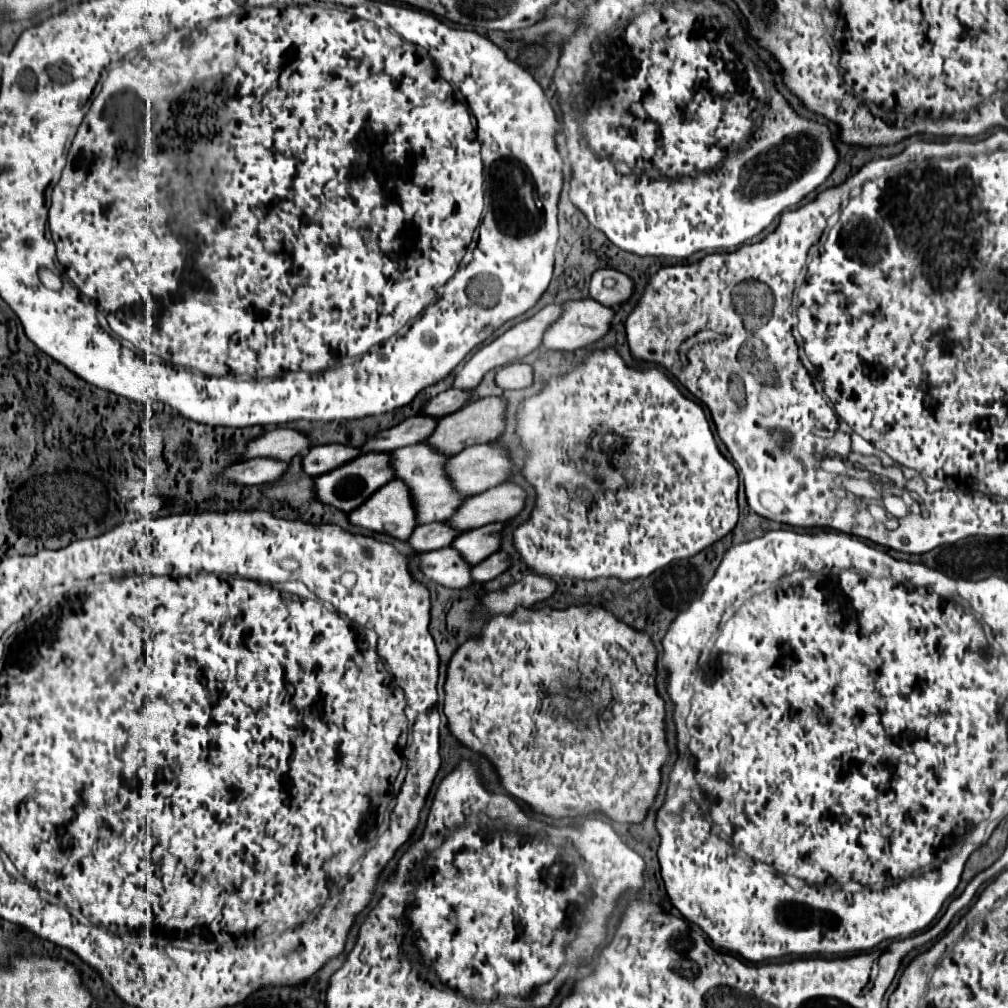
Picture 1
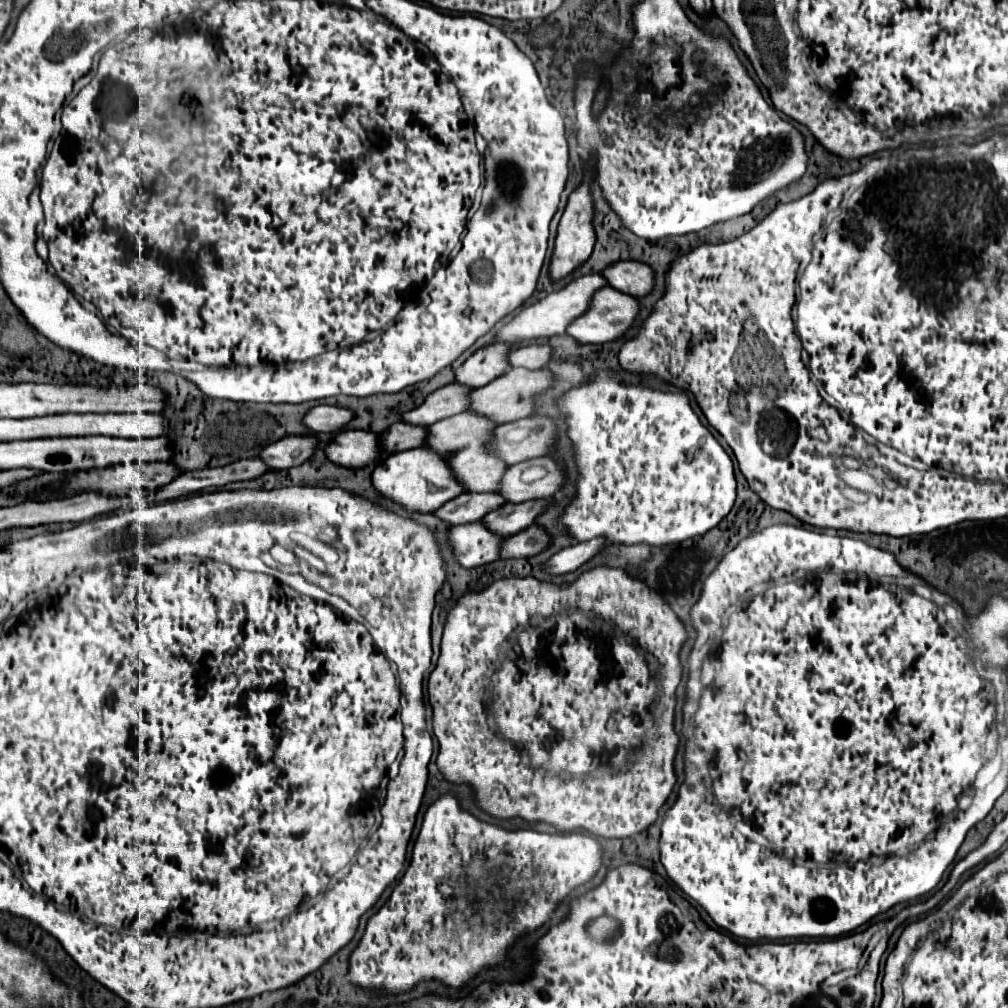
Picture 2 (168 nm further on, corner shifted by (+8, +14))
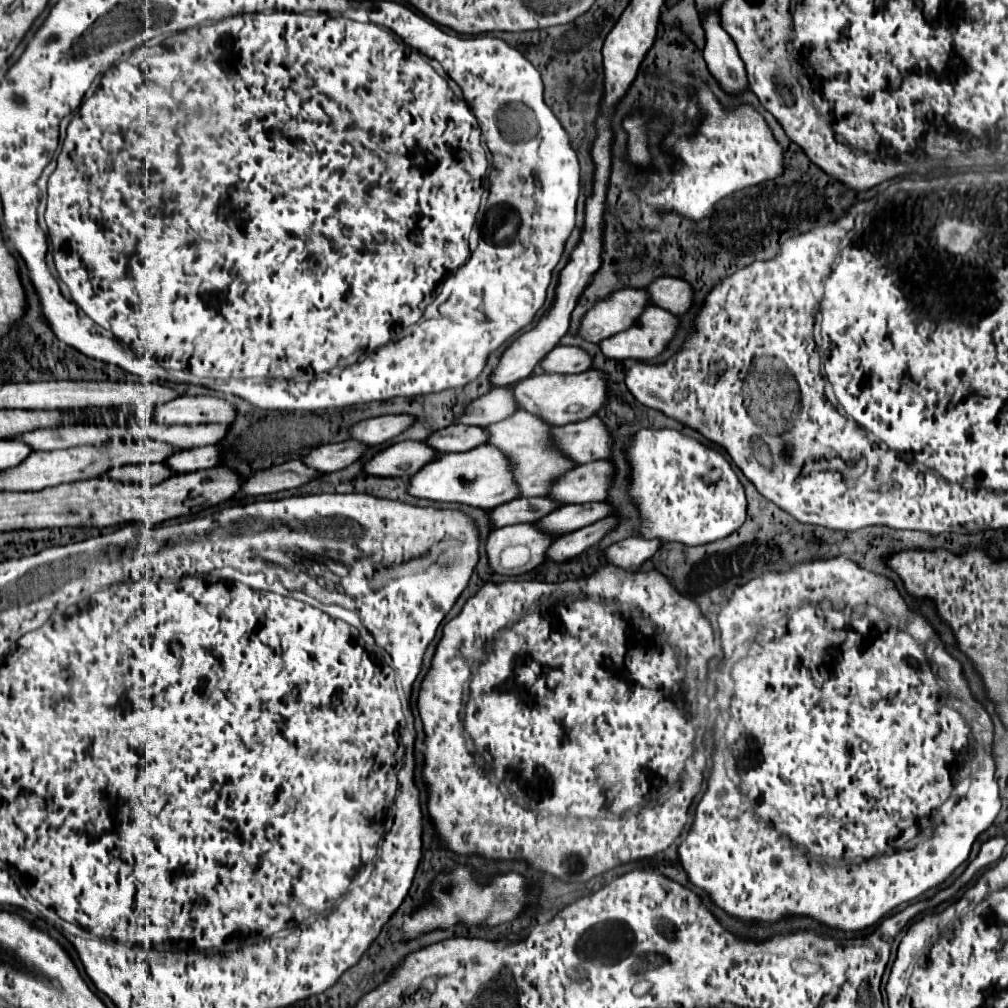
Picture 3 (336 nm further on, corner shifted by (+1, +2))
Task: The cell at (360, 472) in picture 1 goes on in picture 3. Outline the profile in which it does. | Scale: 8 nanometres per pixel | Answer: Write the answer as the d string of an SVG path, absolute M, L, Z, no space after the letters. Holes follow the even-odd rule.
M453 424L449 428L437 430L429 436L427 444L435 448L437 452L467 452L481 444L485 444L489 438L487 430L481 426L467 426L467 424Z

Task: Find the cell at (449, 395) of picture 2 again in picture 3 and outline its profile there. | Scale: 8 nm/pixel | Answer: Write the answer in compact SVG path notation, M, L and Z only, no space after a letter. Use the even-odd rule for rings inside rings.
M495 388L489 394L471 402L459 422L473 426L489 426L513 416L517 410L519 406L511 388Z

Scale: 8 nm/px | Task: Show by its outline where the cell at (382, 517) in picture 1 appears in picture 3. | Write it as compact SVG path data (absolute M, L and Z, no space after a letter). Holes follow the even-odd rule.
M483 444L461 454L441 454L439 460L423 466L411 478L409 494L437 502L457 502L489 510L519 498L519 490L513 480L513 464L499 448L491 444Z

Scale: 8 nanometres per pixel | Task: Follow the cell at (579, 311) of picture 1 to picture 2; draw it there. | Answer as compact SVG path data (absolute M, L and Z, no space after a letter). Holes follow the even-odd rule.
M602 286L594 292L594 296L590 300L590 308L566 326L566 334L572 336L574 340L578 340L580 344L604 344L604 342L610 342L610 340L622 336L634 322L636 314L638 314L638 302L634 296L618 292L610 286Z

